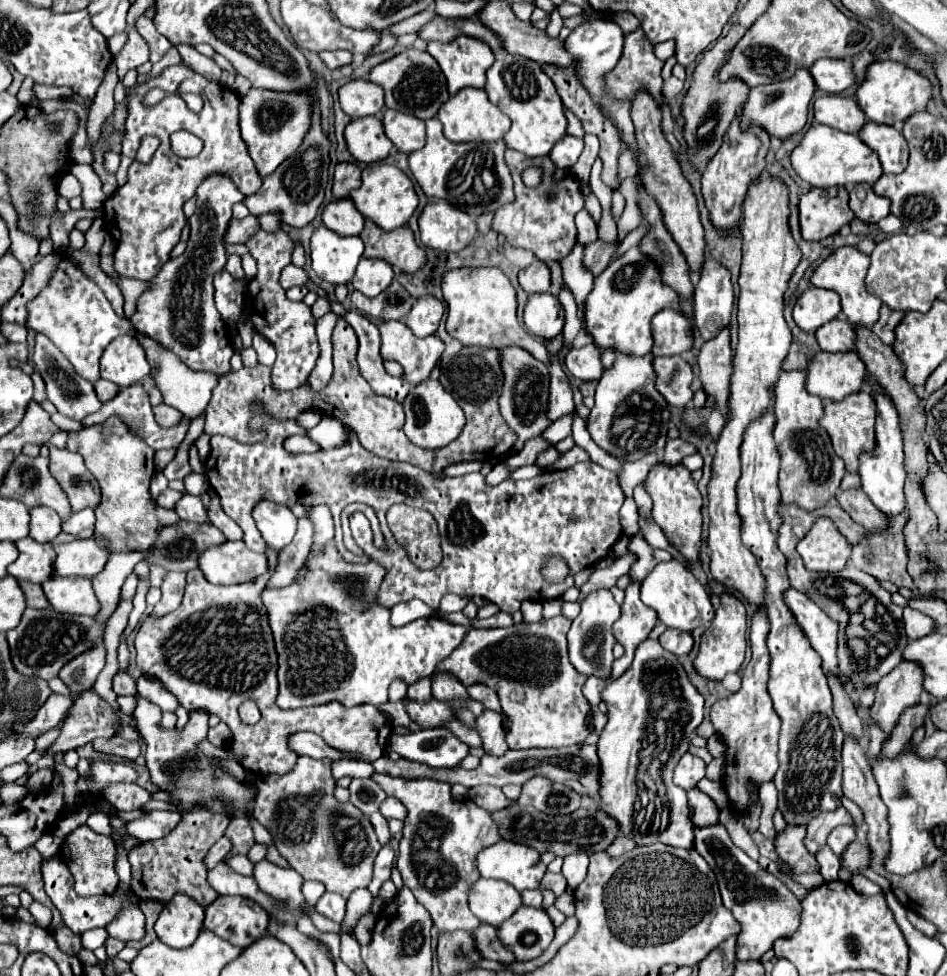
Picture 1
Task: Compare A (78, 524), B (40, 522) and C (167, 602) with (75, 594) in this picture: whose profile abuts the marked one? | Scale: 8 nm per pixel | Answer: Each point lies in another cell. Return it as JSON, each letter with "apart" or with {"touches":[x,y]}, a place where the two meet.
{"A":"apart","B":"apart","C":"apart"}

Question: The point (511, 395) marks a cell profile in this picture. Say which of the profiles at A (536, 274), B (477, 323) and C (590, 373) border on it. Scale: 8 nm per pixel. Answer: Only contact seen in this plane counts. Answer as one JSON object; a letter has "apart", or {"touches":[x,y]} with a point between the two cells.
{"A":"apart","B":{"touches":[525,350]},"C":"apart"}

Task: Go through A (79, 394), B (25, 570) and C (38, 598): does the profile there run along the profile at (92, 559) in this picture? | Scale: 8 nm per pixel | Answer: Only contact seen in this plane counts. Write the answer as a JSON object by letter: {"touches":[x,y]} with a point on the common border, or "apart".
{"A":"apart","B":{"touches":[53,559]},"C":"apart"}

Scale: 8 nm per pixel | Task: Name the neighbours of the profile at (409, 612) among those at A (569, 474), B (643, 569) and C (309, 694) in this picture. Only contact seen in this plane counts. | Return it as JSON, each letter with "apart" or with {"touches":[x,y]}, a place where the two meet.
{"A":{"touches":[420,600]},"B":"apart","C":{"touches":[409,622]}}

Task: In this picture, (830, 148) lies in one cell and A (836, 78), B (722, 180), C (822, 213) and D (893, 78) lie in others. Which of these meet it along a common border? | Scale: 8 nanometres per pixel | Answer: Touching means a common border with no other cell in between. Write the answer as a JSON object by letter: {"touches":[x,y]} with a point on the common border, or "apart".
{"A":"apart","B":"apart","C":{"touches":[830,186]},"D":"apart"}

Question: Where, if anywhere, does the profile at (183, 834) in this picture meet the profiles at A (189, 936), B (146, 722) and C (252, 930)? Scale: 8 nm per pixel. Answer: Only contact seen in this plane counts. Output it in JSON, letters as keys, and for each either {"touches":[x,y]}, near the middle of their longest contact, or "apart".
{"A":{"touches":[188,896]},"B":{"touches":[206,808]},"C":{"touches":[212,902]}}

